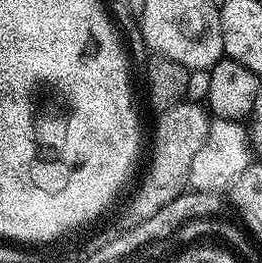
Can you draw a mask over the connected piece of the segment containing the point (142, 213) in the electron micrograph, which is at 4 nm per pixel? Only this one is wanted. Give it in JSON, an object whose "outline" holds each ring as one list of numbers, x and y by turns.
{"outline":[[184,102,169,110,158,113,155,124,155,145,151,148,151,165,139,184,139,189,131,196,127,209,123,212,123,224,130,226,157,214,161,206,173,202,188,187,190,167,193,158,201,150,208,137,209,116,198,103]]}

